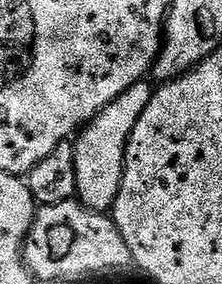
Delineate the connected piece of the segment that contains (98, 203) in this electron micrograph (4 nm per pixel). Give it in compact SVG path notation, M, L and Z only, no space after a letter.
M148 81L137 82L123 96L103 108L75 138L75 180L77 181L77 198L88 210L102 212L112 211L119 196L119 188L125 171L125 145L129 142L131 132L143 116L143 108L151 100L154 87Z

